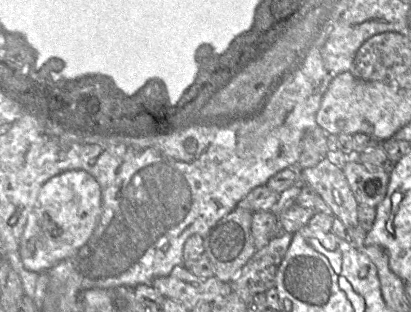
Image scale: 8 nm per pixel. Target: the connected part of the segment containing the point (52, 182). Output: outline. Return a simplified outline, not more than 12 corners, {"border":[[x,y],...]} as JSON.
{"border":[[84,170],[40,189],[20,242],[42,273],[74,256],[102,215]]}

